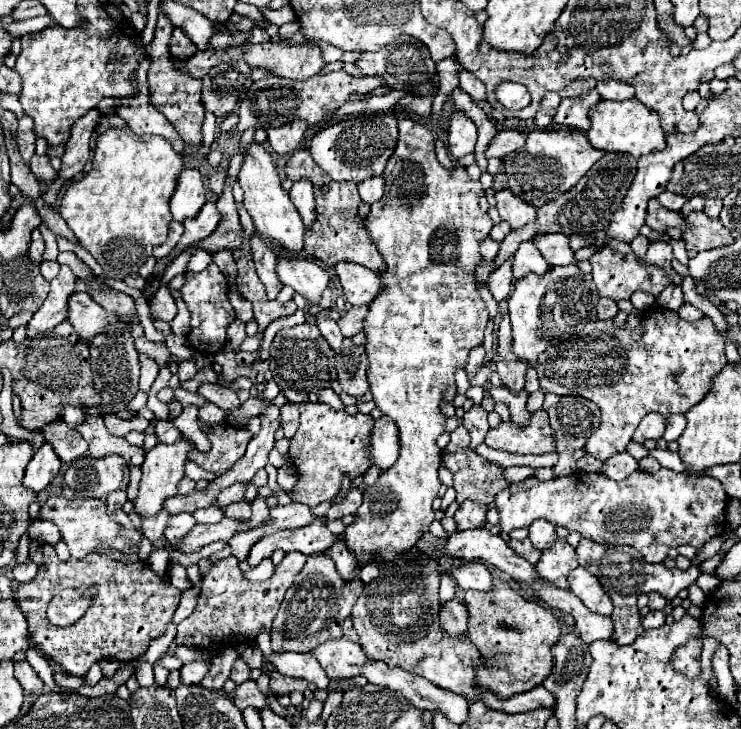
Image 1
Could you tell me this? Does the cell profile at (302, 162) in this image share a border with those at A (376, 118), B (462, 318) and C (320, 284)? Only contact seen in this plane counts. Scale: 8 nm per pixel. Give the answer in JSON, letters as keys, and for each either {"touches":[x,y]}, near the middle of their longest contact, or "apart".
{"A":{"touches":[327,173]},"B":{"touches":[375,246]},"C":{"touches":[309,256]}}

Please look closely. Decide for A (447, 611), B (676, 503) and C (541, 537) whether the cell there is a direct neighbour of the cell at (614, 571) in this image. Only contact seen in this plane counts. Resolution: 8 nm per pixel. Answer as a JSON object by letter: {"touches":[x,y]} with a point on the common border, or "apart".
{"A":"apart","B":{"touches":[623,545]},"C":"apart"}

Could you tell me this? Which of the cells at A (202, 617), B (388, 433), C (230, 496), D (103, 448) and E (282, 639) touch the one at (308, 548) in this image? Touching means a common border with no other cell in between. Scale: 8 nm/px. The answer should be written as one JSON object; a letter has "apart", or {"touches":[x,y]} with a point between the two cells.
{"A":{"touches":[297,552]},"B":"apart","C":"apart","D":"apart","E":{"touches":[315,553]}}

